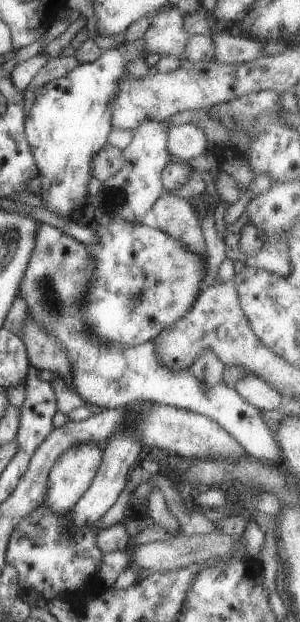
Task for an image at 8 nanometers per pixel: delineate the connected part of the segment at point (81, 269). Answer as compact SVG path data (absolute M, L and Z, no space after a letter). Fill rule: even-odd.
M39 224L34 235L34 247L29 256L24 274L18 283L16 296L26 303L26 311L47 335L53 335L55 343L67 355L73 389L86 404L103 409L114 409L129 404L135 399L149 399L155 403L181 407L215 421L221 429L242 447L249 459L276 462L280 465L283 455L269 431L264 413L251 407L234 391L233 387L215 383L203 391L203 383L192 375L191 370L171 373L157 361L153 341L135 347L101 345L95 337L83 335L83 315L79 311L81 299L87 291L87 281L93 277L95 263L87 257L85 245L72 237L61 234L47 224ZM81 291L81 297L79 293ZM49 321L49 323L47 323Z

